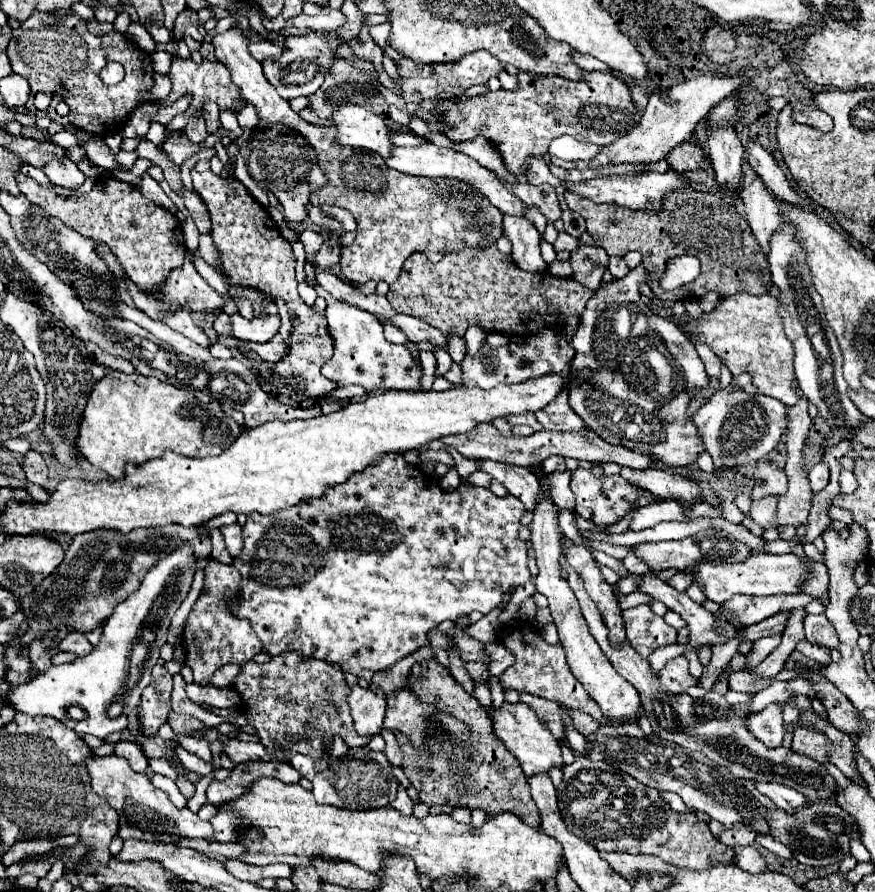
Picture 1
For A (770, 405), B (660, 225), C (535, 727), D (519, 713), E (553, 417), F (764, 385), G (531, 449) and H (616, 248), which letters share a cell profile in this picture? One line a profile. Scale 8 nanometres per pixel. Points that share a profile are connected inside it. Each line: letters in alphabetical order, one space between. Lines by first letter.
A
B H
C D
E
F
G

